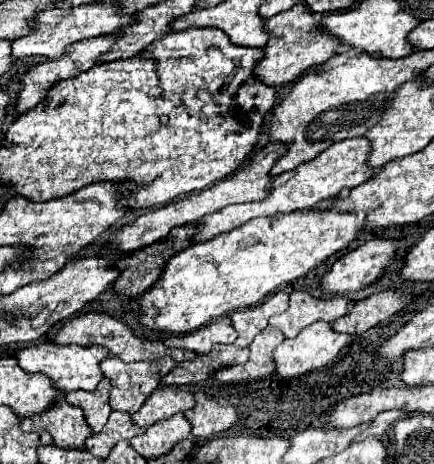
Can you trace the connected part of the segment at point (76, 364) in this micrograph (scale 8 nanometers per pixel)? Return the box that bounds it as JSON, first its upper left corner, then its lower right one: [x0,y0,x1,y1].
[16,342,110,394]

